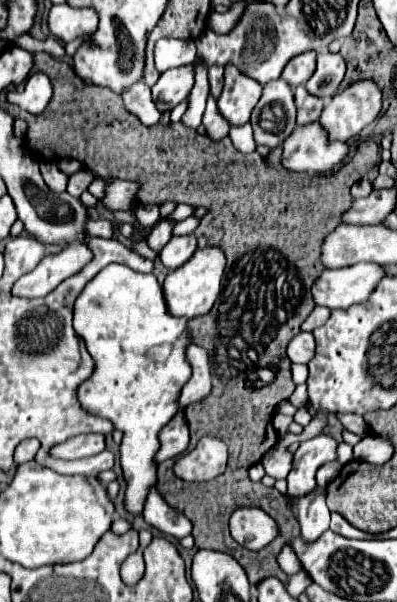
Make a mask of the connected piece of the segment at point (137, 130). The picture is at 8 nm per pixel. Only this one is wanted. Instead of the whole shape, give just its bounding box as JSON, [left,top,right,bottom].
[25,52,379,586]

